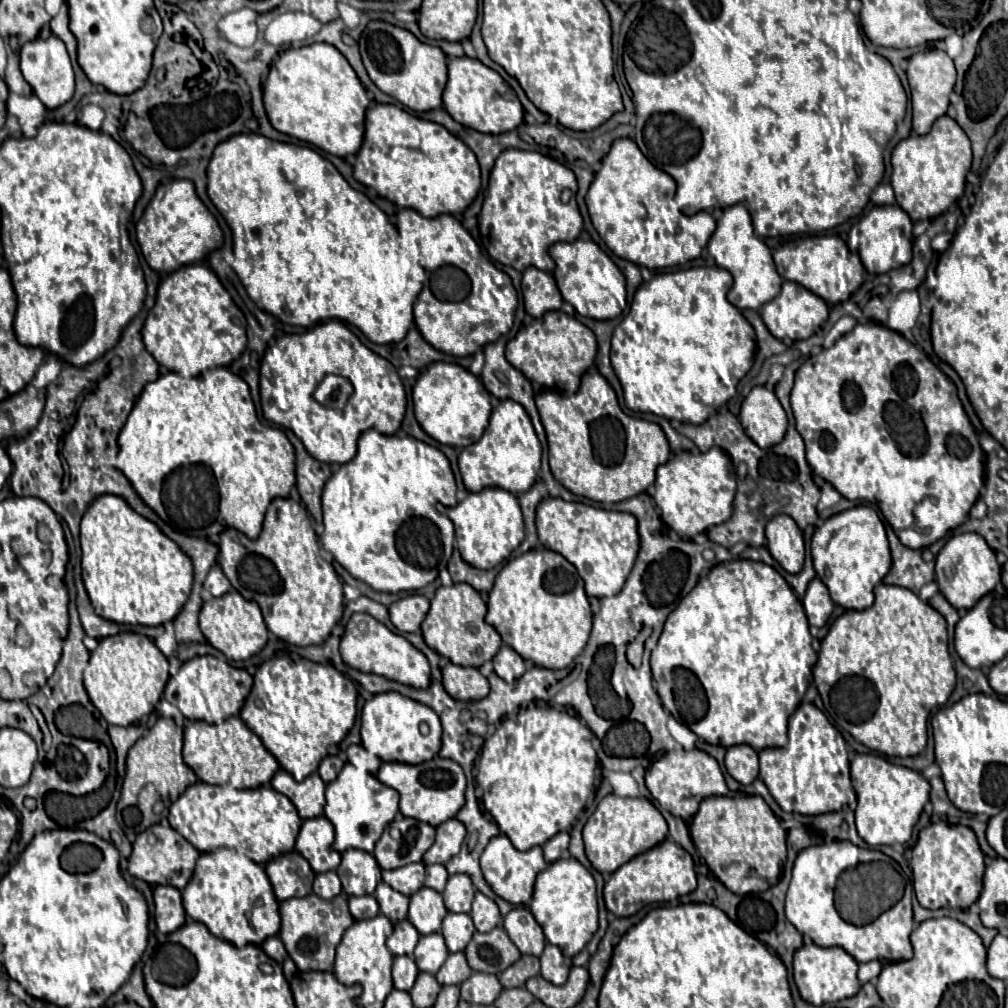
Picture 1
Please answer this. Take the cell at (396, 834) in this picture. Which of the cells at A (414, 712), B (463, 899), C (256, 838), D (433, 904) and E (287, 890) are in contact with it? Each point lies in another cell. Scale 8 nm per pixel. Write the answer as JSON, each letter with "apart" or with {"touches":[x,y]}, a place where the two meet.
{"A":"apart","B":"apart","C":"apart","D":"apart","E":"apart"}

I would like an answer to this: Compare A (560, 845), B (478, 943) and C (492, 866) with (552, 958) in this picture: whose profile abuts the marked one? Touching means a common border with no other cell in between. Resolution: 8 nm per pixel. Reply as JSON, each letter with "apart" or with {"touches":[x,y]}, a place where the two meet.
{"A":"apart","B":"apart","C":"apart"}

